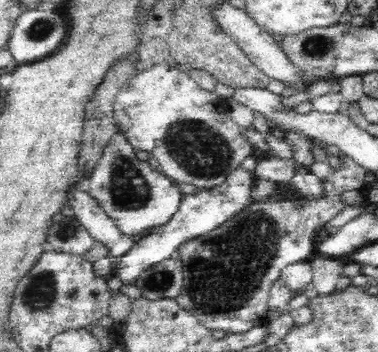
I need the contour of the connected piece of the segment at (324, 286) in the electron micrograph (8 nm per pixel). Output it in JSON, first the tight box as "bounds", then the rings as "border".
{"bounds":[309,254,343,296],"border":[[[314,254],[309,263],[312,265],[312,284],[317,294],[324,296],[334,293],[334,288],[340,280],[343,263],[339,259],[318,254]]]}

